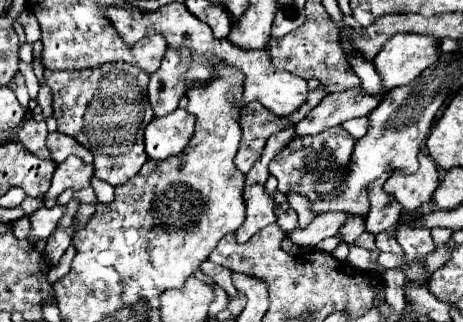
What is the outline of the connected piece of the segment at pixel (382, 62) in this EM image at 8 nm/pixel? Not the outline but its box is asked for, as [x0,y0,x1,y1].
[372,33,440,91]

